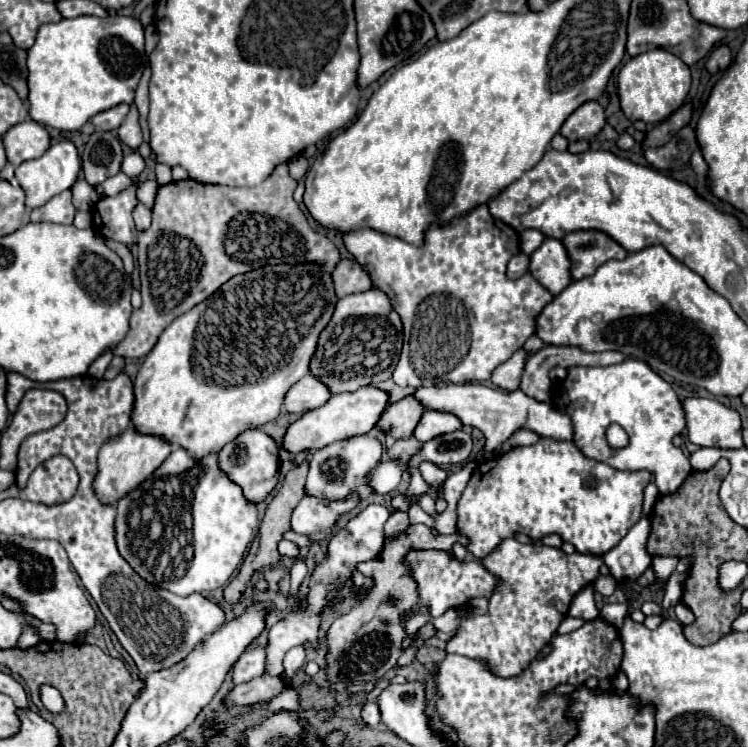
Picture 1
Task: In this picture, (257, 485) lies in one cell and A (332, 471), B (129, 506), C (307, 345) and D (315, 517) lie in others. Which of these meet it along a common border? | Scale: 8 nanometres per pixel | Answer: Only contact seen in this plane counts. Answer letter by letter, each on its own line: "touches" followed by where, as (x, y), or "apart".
A: apart
B: touches (234, 481)
C: touches (238, 435)
D: apart

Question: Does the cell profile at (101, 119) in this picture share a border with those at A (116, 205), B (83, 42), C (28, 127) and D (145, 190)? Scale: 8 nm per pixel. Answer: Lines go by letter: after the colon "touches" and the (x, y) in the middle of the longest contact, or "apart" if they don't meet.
A: apart
B: touches (106, 110)
C: apart
D: apart

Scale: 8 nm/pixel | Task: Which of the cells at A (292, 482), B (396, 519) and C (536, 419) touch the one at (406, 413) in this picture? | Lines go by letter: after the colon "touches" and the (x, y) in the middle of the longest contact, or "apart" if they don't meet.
A: apart
B: apart
C: touches (418, 401)

